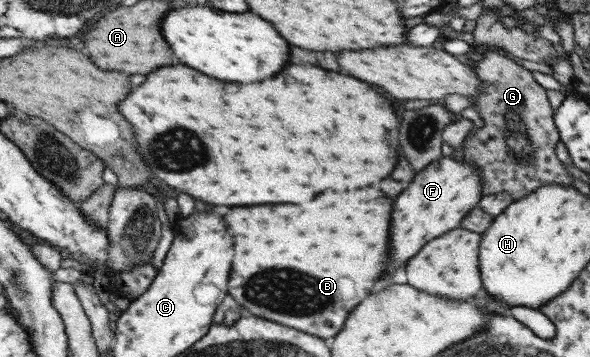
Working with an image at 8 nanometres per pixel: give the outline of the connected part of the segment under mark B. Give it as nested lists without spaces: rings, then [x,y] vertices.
[[[370,186],[362,188],[362,190],[348,190],[344,194],[324,192],[324,194],[318,194],[314,200],[310,200],[306,206],[276,204],[276,206],[238,206],[238,208],[230,208],[224,214],[224,224],[228,226],[228,234],[234,240],[234,260],[232,260],[232,274],[230,274],[230,280],[228,280],[228,294],[242,306],[245,314],[265,318],[330,341],[342,329],[342,325],[345,325],[344,318],[346,318],[348,304],[350,304],[350,308],[360,304],[370,294],[372,286],[382,276],[386,246],[388,246],[388,232],[390,232],[390,212],[392,212],[392,200],[384,198],[380,190],[370,188]]]

